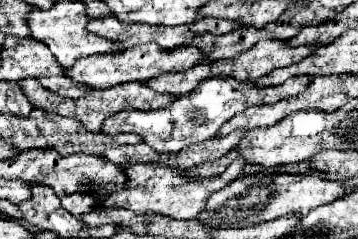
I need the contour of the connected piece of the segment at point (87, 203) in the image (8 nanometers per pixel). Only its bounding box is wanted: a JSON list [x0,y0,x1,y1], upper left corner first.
[61,192,96,218]

